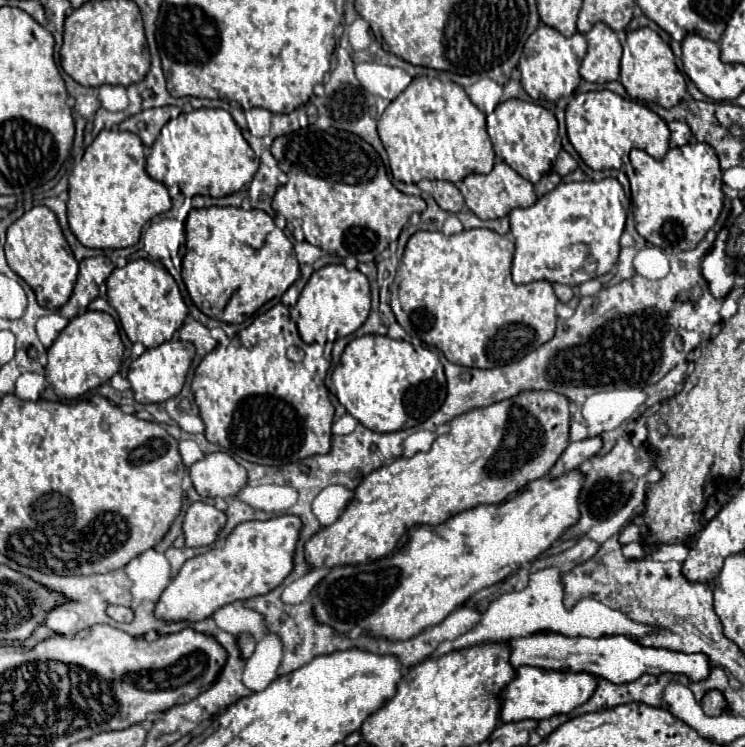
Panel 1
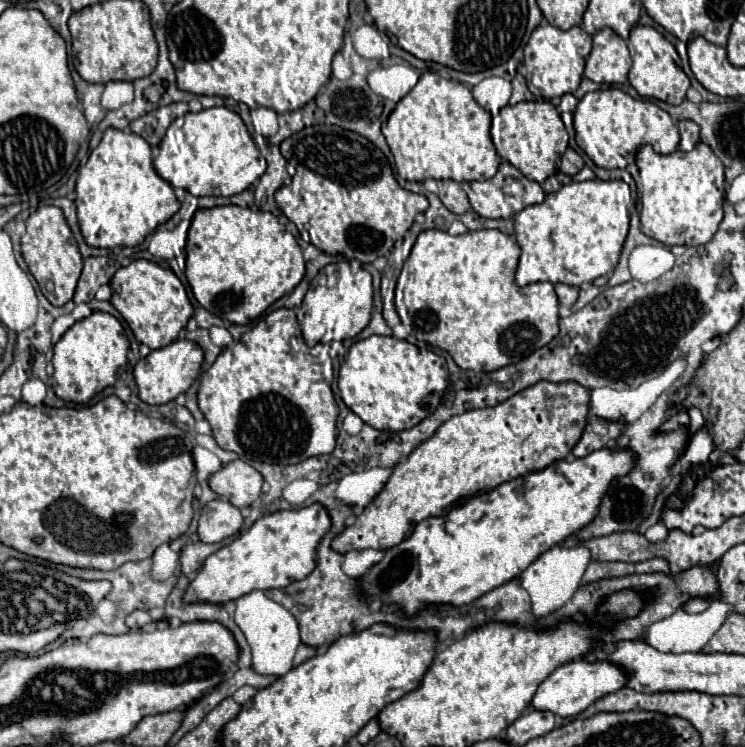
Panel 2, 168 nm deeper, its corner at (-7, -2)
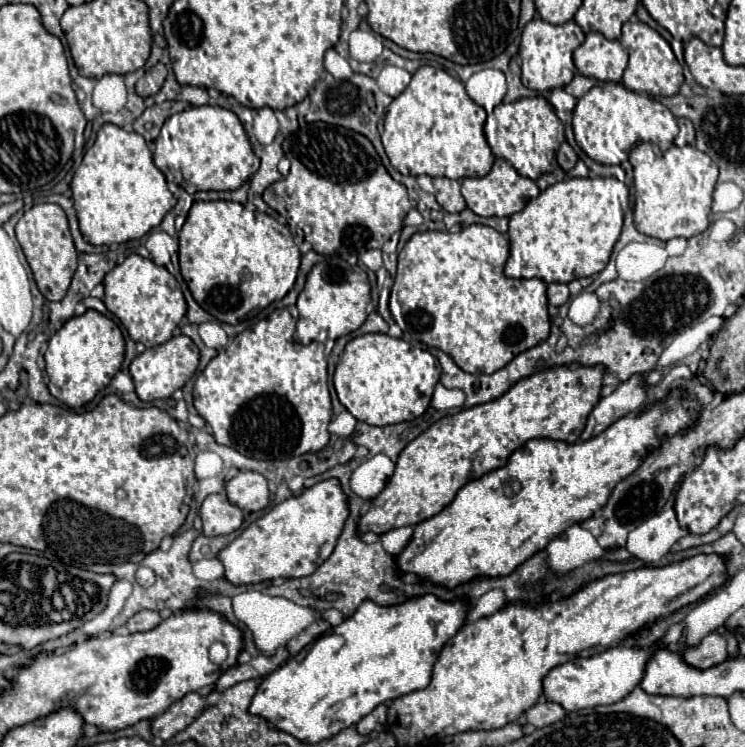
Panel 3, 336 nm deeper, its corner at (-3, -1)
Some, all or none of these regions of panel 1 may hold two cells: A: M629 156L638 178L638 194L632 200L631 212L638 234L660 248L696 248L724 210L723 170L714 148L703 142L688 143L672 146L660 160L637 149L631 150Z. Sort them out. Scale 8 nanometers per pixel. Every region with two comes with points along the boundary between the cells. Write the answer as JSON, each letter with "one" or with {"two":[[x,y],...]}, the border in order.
{"A":"one"}

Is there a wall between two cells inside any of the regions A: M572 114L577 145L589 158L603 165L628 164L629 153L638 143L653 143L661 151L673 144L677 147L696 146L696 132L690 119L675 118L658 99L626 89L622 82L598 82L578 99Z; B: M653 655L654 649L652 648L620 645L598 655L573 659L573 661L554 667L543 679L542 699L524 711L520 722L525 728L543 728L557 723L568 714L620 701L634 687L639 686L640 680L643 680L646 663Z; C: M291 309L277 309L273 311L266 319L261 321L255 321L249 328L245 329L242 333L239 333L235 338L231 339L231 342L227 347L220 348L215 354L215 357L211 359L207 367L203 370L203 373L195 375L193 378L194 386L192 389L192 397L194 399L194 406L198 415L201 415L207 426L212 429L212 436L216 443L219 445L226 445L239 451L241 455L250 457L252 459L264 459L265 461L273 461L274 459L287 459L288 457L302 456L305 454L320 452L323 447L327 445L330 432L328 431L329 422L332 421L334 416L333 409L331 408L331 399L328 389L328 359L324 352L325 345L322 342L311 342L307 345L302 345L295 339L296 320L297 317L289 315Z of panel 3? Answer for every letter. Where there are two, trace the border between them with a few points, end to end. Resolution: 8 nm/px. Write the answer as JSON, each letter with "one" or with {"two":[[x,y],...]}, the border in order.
{"A":{"two":[[676,118],[678,132],[673,140],[674,143]]},"B":{"two":[[542,699],[556,702],[567,714]]},"C":"one"}

